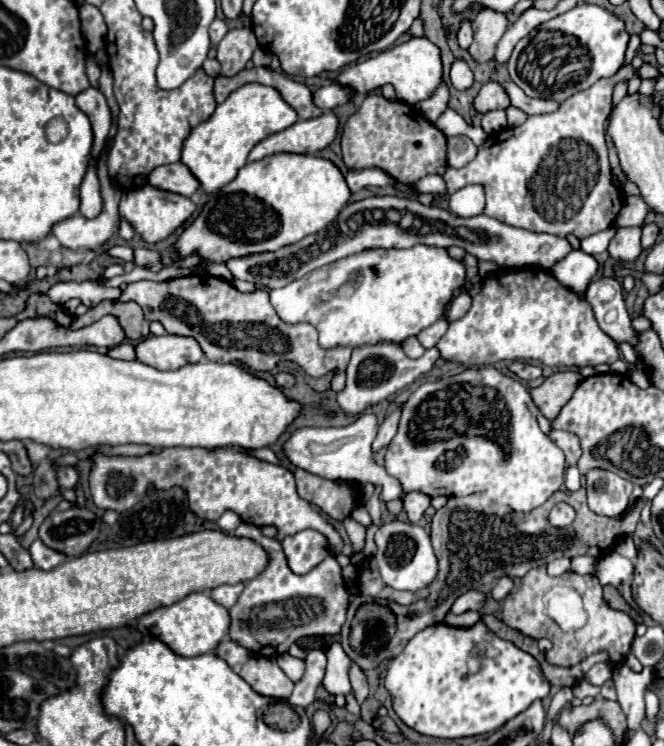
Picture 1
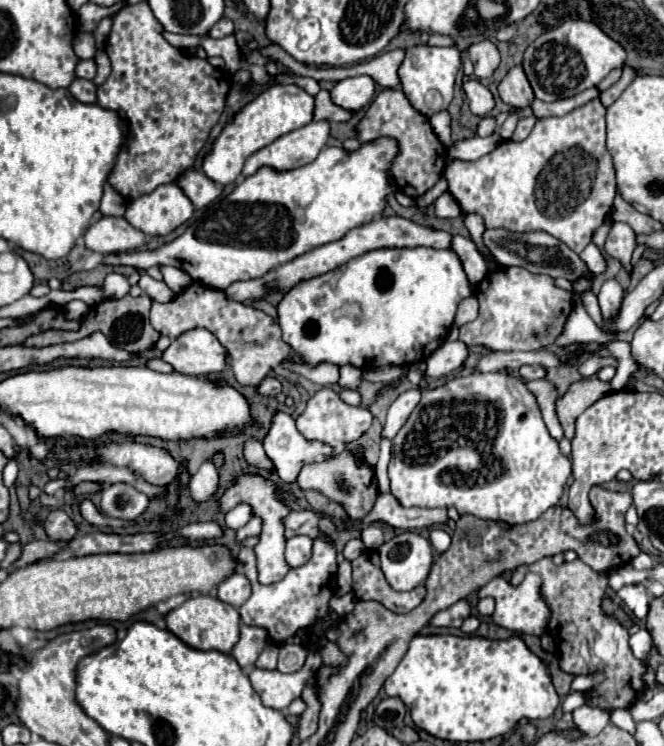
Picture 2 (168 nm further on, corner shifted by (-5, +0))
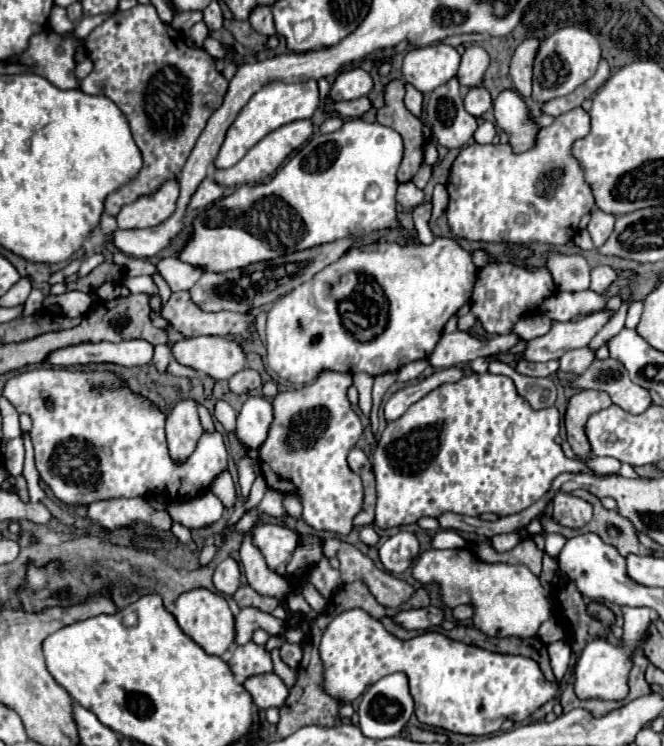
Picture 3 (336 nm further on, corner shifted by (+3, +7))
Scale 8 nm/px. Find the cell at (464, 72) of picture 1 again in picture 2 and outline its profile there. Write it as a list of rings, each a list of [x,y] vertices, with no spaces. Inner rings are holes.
[[[467,79],[467,81],[463,83],[463,89],[465,89],[465,93],[467,93],[467,99],[469,99],[469,103],[471,103],[471,111],[473,111],[475,115],[485,117],[485,115],[493,109],[493,105],[495,105],[493,95],[491,95],[489,89],[483,87],[477,79]]]

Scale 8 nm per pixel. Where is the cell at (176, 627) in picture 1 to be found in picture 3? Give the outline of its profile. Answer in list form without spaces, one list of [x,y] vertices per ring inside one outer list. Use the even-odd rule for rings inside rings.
[[[197,588],[181,594],[175,602],[175,612],[173,612],[177,624],[181,630],[195,642],[199,644],[207,654],[213,656],[223,656],[223,652],[231,646],[235,640],[235,620],[231,614],[231,608],[227,600],[221,594],[215,594],[207,588]]]

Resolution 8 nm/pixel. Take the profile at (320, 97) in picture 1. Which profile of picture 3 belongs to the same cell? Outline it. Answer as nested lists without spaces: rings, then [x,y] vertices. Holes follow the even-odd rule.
[[[353,68],[337,76],[335,84],[331,86],[331,98],[333,100],[355,100],[355,98],[367,96],[371,88],[373,88],[373,78],[365,70]]]

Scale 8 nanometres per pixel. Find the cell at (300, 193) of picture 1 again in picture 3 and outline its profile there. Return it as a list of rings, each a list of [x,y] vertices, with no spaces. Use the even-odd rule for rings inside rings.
[[[361,118],[347,120],[337,132],[313,136],[295,152],[295,156],[289,158],[285,166],[279,168],[279,172],[269,182],[241,186],[231,196],[221,198],[221,202],[209,206],[209,210],[203,210],[193,222],[193,238],[187,242],[179,258],[193,266],[203,266],[205,270],[227,272],[245,268],[253,262],[273,260],[305,248],[327,244],[339,238],[359,238],[383,228],[401,232],[395,210],[395,174],[401,160],[403,140],[393,128],[381,126],[377,122],[365,122]]]

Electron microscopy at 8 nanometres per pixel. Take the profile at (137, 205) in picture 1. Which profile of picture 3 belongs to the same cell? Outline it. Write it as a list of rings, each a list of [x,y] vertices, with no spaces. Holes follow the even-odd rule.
[[[165,182],[157,194],[149,194],[145,198],[139,198],[137,202],[131,202],[129,206],[123,206],[117,224],[121,230],[137,230],[137,228],[151,228],[167,220],[175,206],[177,206],[177,194],[179,194],[179,182]]]

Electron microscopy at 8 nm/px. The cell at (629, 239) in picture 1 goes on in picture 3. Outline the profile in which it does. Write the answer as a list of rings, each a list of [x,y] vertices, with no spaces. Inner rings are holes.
[[[597,208],[591,210],[591,220],[587,224],[587,232],[591,234],[591,240],[595,246],[601,246],[601,242],[605,242],[605,238],[609,238],[609,234],[613,232],[613,222],[615,222],[615,216],[605,214]]]

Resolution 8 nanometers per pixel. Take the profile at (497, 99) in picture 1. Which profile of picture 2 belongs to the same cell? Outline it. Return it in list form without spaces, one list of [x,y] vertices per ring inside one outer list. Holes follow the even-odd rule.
[[[521,65],[513,67],[499,83],[497,87],[499,91],[499,97],[503,99],[503,103],[515,107],[515,109],[525,109],[531,105],[531,101],[535,99],[533,97],[533,89],[521,69]]]

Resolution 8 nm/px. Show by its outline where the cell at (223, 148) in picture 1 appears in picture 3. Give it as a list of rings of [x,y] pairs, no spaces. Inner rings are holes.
[[[307,80],[307,82],[299,82],[299,84],[285,84],[285,82],[271,82],[267,86],[263,86],[257,94],[251,96],[251,100],[243,106],[243,110],[239,112],[239,116],[235,118],[235,122],[231,124],[231,128],[227,130],[225,142],[217,154],[215,166],[217,168],[229,168],[233,164],[237,164],[247,150],[251,150],[261,138],[265,138],[269,132],[277,130],[283,124],[295,122],[295,120],[309,120],[313,116],[313,112],[319,108],[319,88],[317,88],[317,80]]]

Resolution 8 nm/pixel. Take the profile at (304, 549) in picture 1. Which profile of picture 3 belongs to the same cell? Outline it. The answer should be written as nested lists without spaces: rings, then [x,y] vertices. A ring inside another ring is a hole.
[[[259,524],[253,528],[253,544],[263,554],[267,566],[279,576],[285,576],[285,568],[297,548],[297,534],[285,526]]]

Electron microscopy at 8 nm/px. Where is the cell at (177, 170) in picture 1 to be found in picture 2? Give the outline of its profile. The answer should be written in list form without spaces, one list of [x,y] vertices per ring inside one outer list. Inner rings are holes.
[[[189,167],[177,179],[177,185],[191,199],[191,203],[195,205],[195,209],[201,209],[201,207],[209,205],[213,199],[217,199],[221,195],[221,189],[215,187],[215,183],[209,177],[205,177],[203,171],[197,171],[193,167]]]

